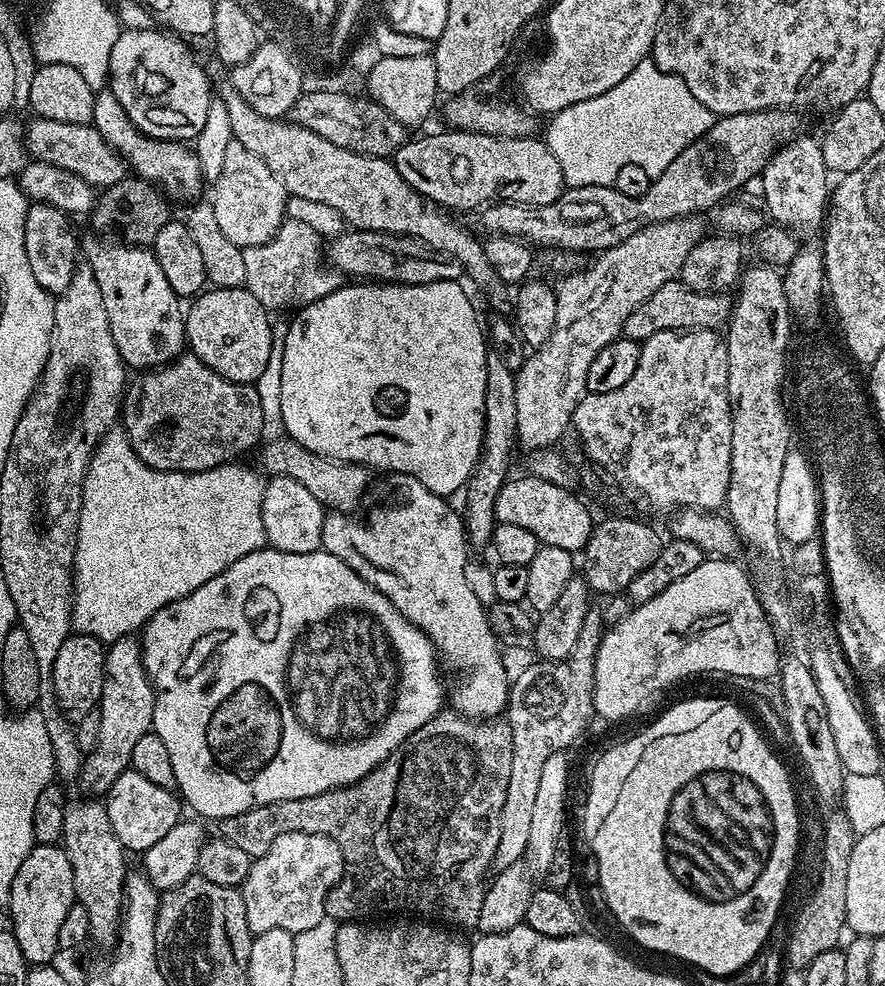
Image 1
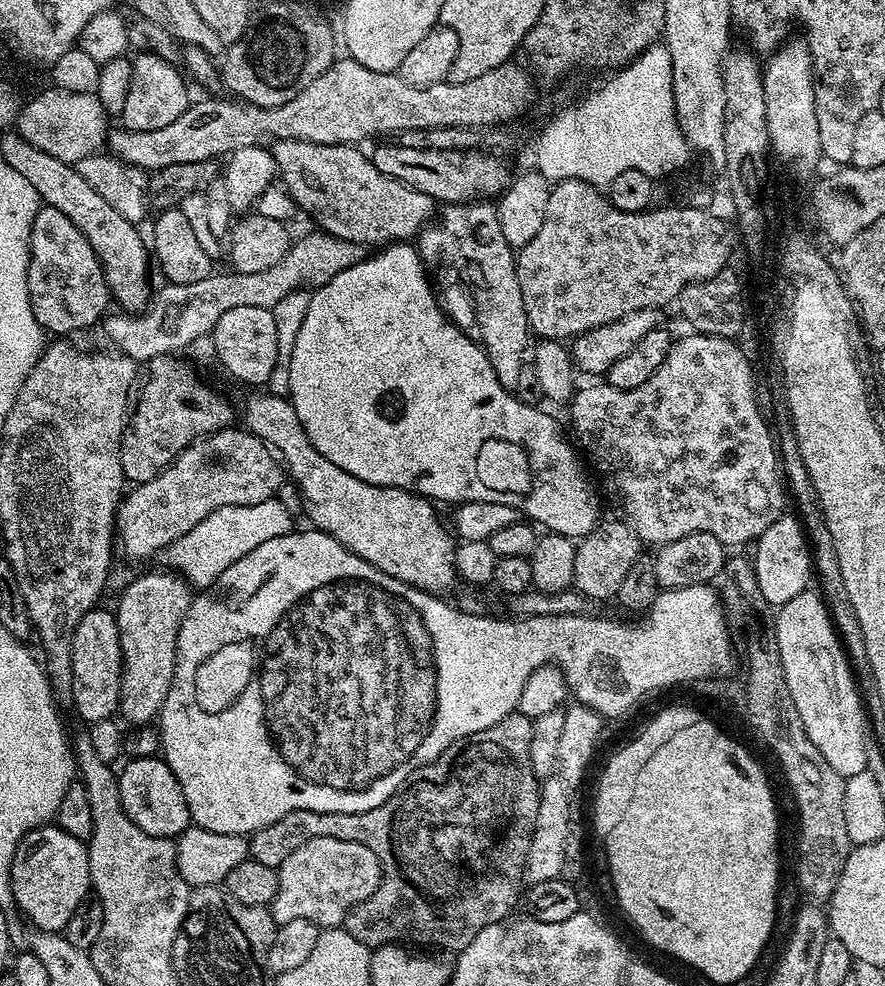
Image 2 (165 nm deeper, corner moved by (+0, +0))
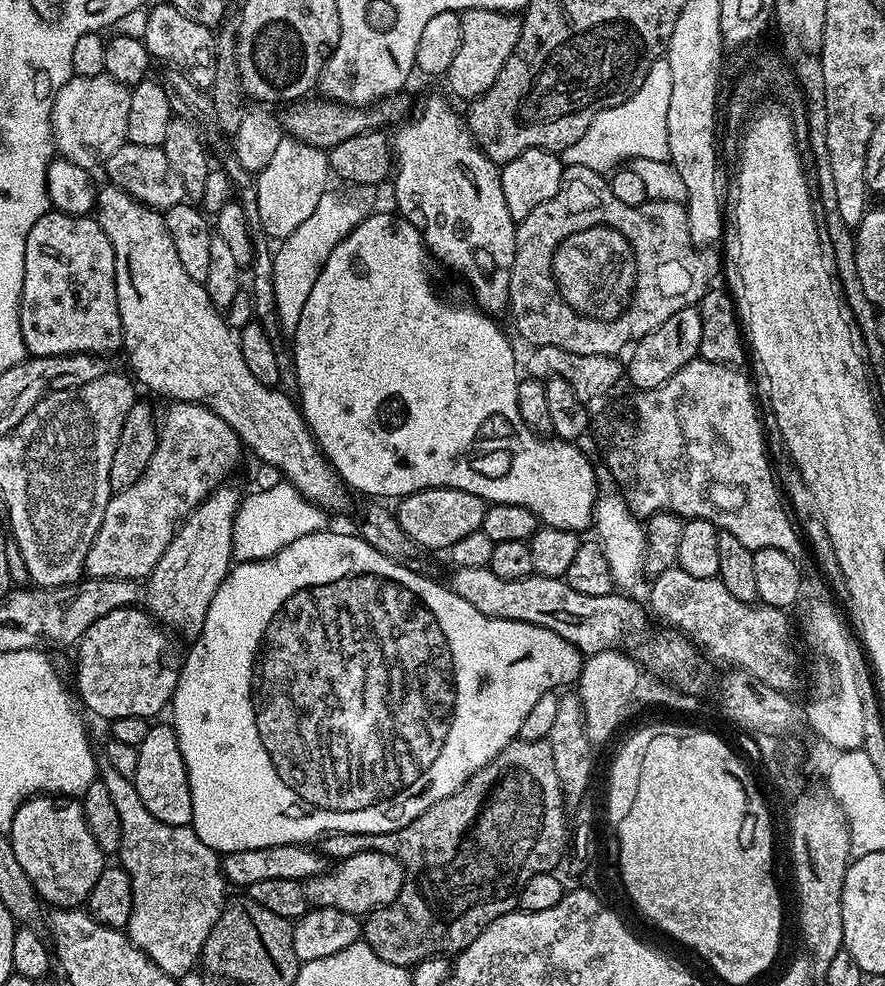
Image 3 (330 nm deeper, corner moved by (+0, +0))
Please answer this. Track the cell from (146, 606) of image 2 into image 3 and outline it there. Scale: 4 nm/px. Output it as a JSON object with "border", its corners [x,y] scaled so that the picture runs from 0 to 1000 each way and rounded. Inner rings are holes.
{"border":[[[258,494],[243,495],[217,520],[208,524],[194,544],[192,554],[188,554],[183,566],[179,566],[179,574],[174,574],[165,586],[165,617],[172,628],[186,638],[200,637],[208,641],[212,651],[225,645],[233,619],[237,619],[237,611],[242,611],[246,594],[251,594],[264,575],[264,525],[271,515],[273,499]]]}

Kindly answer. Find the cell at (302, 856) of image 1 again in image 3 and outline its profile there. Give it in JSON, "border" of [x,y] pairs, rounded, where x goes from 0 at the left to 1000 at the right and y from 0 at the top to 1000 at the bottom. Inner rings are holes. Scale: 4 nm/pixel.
{"border":[[[402,864],[388,869],[381,876],[384,876],[381,880],[372,879],[364,886],[342,894],[353,921],[376,921],[407,931],[424,921],[434,921],[445,915],[456,898],[455,878],[435,864]]]}

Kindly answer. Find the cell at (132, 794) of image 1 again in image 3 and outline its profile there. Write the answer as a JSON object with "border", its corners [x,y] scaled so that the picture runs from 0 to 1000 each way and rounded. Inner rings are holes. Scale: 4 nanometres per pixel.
{"border":[[[173,733],[168,737],[165,748],[160,748],[156,759],[156,781],[147,790],[156,801],[156,809],[160,809],[160,817],[165,817],[165,822],[169,822],[169,826],[174,826],[179,834],[188,834],[192,838],[216,837],[215,793],[210,785],[206,761],[201,761],[199,739],[193,733]]]}

